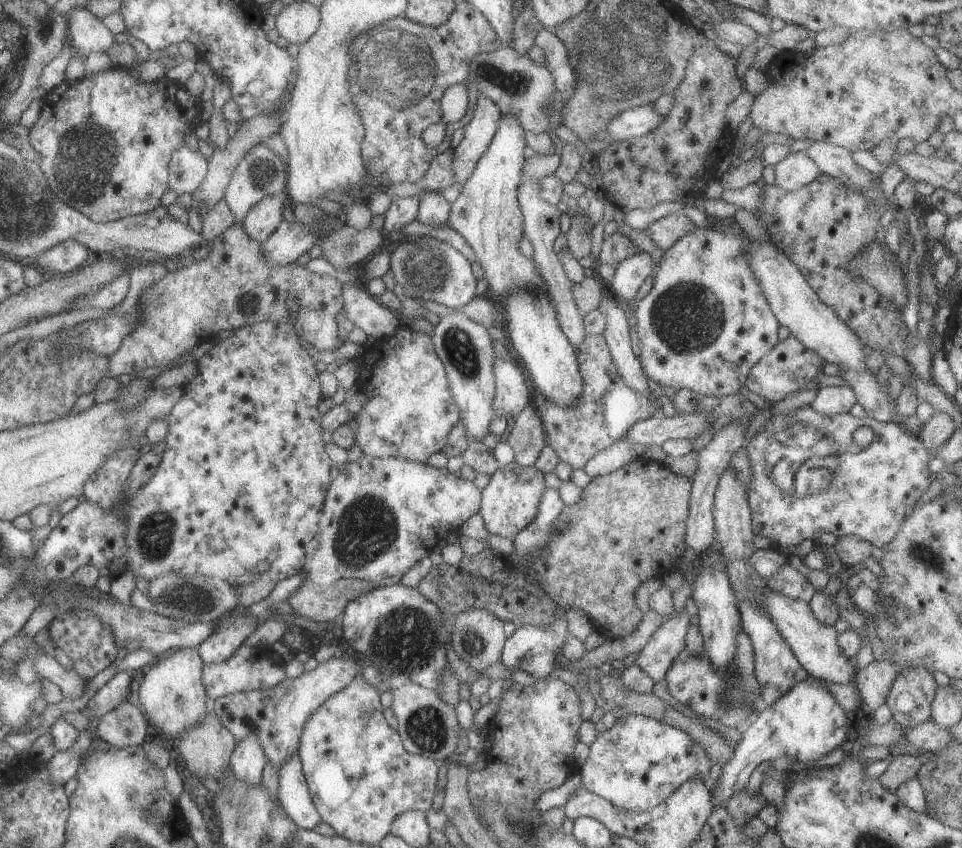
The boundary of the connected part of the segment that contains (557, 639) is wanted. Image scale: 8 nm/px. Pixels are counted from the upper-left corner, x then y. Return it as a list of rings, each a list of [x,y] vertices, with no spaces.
[[[562,616],[560,620],[554,620],[549,629],[542,629],[533,625],[516,627],[513,633],[505,639],[499,662],[505,668],[523,670],[533,678],[547,678],[549,672],[554,668],[555,655],[561,653],[560,648],[568,633],[567,623],[565,617]]]

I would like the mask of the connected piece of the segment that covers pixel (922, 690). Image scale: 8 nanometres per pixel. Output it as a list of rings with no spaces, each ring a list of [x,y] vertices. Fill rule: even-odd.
[[[903,667],[891,683],[885,703],[900,727],[915,726],[930,718],[930,704],[938,685],[923,667]]]

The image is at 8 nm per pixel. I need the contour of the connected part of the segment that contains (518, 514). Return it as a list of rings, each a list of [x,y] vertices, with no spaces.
[[[516,462],[497,467],[484,488],[480,489],[480,509],[484,527],[491,534],[512,539],[537,514],[541,493],[545,488],[543,473],[533,465],[523,468]]]

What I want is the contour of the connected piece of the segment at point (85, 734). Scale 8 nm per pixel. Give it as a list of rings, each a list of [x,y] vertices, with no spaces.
[[[87,729],[76,732],[75,738],[75,742],[67,750],[57,751],[46,763],[50,782],[54,785],[63,787],[69,778],[75,777],[77,767],[80,765],[80,754],[92,748],[91,737]]]

